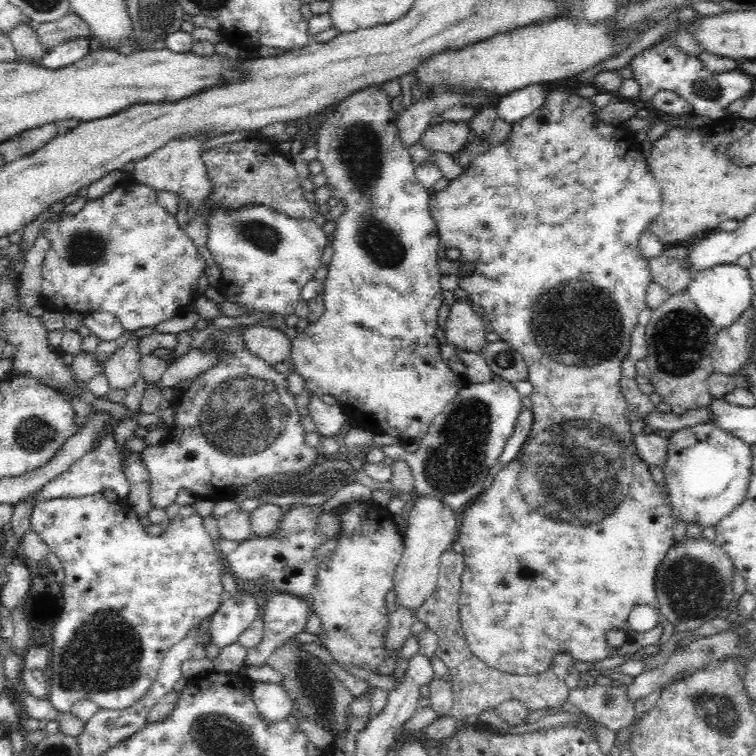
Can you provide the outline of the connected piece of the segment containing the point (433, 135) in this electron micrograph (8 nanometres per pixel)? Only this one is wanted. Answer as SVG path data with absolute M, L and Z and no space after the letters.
M443 121L438 125L428 127L419 141L427 151L457 155L472 138L470 134L468 121Z

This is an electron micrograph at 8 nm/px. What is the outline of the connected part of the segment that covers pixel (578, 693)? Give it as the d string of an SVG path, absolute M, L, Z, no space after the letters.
M582 684L569 690L567 701L595 722L616 733L634 720L634 704L627 696L627 688L622 685Z

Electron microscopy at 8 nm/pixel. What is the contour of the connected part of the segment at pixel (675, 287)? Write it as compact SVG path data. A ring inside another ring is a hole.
M686 248L662 250L656 258L648 259L648 268L653 282L664 287L670 295L684 292L693 280Z

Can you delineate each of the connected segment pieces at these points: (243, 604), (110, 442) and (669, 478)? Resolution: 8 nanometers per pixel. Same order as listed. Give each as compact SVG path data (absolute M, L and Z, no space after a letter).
M236 592L236 596L222 602L211 616L211 643L220 649L237 643L243 632L258 618L257 600L249 593Z
M106 429L102 432L100 442L95 449L88 451L81 459L77 459L72 463L72 466L68 467L62 474L59 474L56 478L53 478L44 484L38 492L26 496L26 500L32 499L32 501L41 501L44 499L53 498L82 498L90 497L95 494L102 493L104 490L112 490L116 493L118 499L130 497L129 482L124 476L121 469L121 461L119 460L119 454L117 449L117 443L115 442L115 436L113 432L109 432Z
M712 422L674 431L668 442L662 470L670 516L676 523L715 527L746 496L752 474L751 445Z

